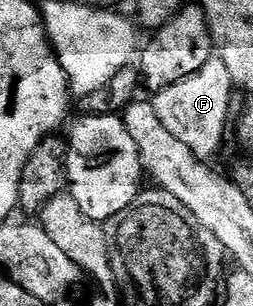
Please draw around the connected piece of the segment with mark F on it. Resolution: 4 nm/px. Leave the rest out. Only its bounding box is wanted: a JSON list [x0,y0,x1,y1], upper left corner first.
[152,58,235,158]

